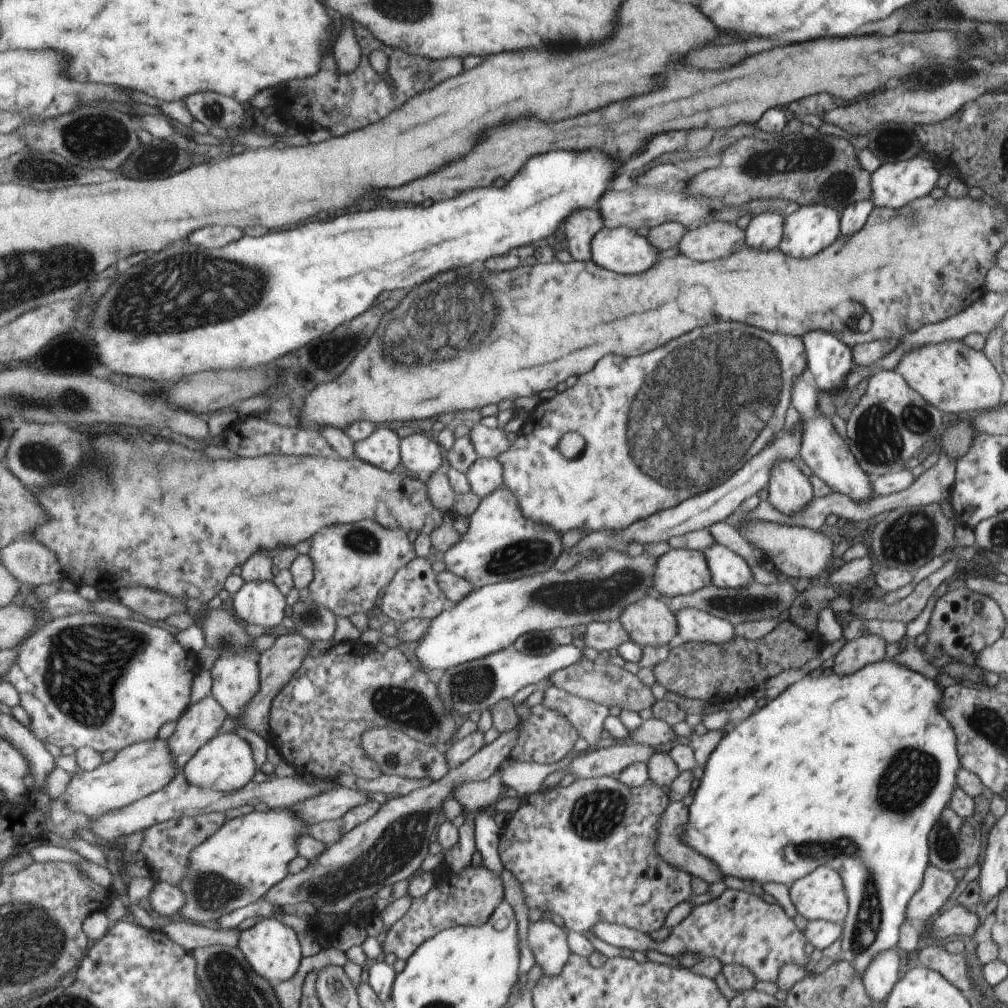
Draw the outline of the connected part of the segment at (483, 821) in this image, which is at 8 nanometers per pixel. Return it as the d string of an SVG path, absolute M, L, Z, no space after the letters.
M477 812L473 816L474 826L474 848L479 852L481 856L480 864L483 864L485 868L489 868L489 872L493 874L501 874L503 865L499 856L497 856L497 844L501 828L495 825L493 819L485 812Z

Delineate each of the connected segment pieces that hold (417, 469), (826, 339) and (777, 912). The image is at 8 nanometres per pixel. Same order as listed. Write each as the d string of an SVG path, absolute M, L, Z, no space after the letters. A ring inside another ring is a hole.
M412 433L401 439L401 464L411 472L425 479L441 464L441 452L435 442L423 434Z
M817 330L800 336L807 357L807 370L811 372L817 389L837 394L845 388L845 378L853 368L852 350L843 346L836 336Z
M728 887L723 893L705 904L695 905L684 920L671 927L665 940L655 942L647 933L637 932L616 923L600 921L591 926L590 931L603 942L619 947L647 952L656 950L665 956L679 958L691 952L697 960L717 958L720 964L745 966L756 981L775 982L779 968L783 964L805 964L804 933L793 923L777 903L765 904L755 894Z

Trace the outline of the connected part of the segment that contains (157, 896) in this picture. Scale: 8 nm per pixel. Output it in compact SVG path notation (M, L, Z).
M169 882L154 884L148 899L142 902L144 906L150 907L155 913L168 917L178 917L185 906L185 894Z

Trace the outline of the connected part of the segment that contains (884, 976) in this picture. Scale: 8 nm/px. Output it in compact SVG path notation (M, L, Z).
M895 948L879 952L860 975L864 991L873 1002L883 1002L899 978L899 956Z

